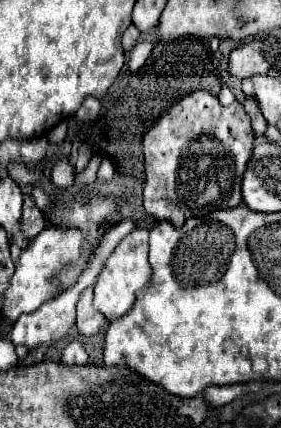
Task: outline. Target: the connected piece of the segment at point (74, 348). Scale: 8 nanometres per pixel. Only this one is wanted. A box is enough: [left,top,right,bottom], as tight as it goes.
[61,340,89,366]

